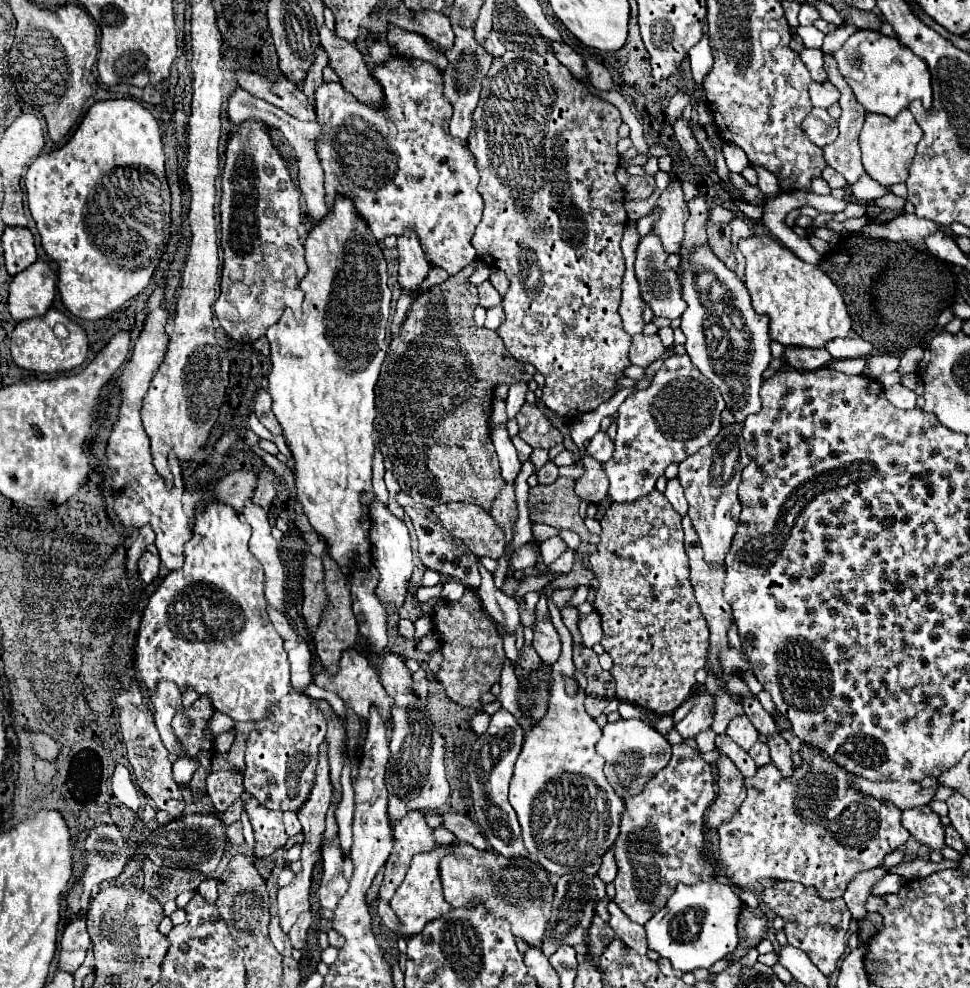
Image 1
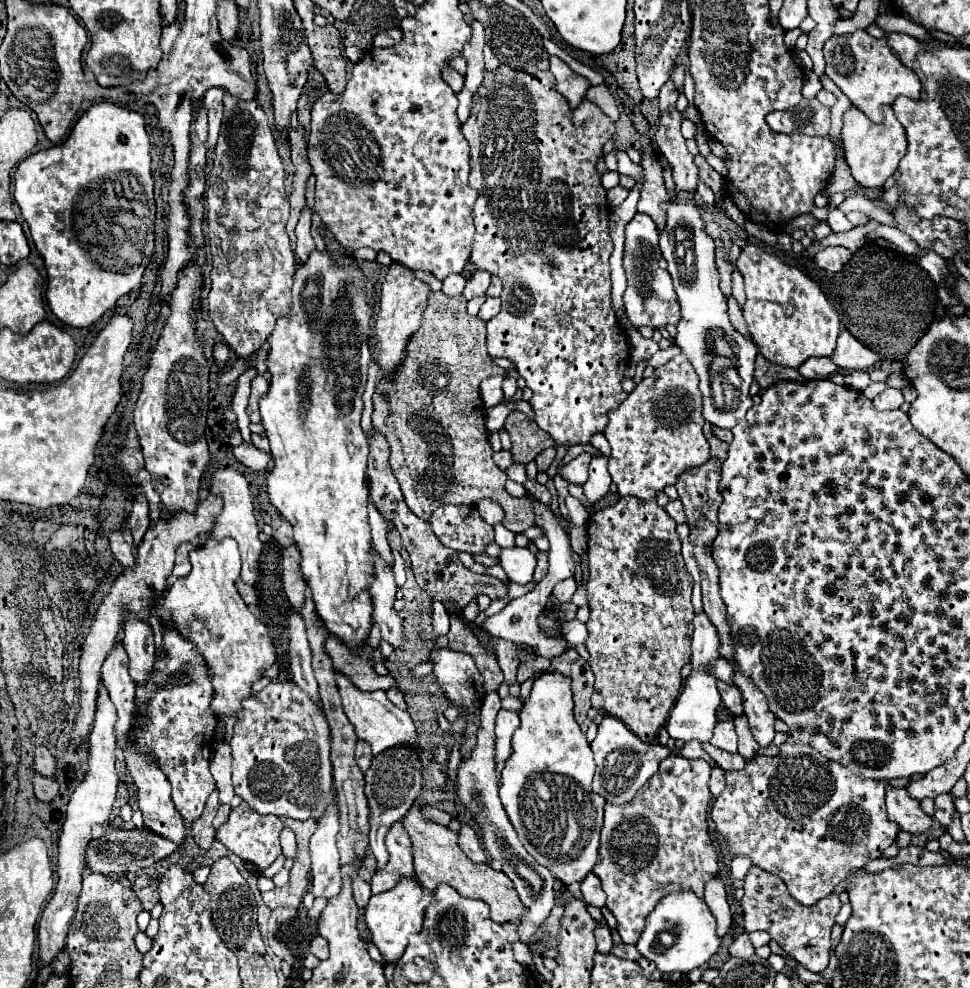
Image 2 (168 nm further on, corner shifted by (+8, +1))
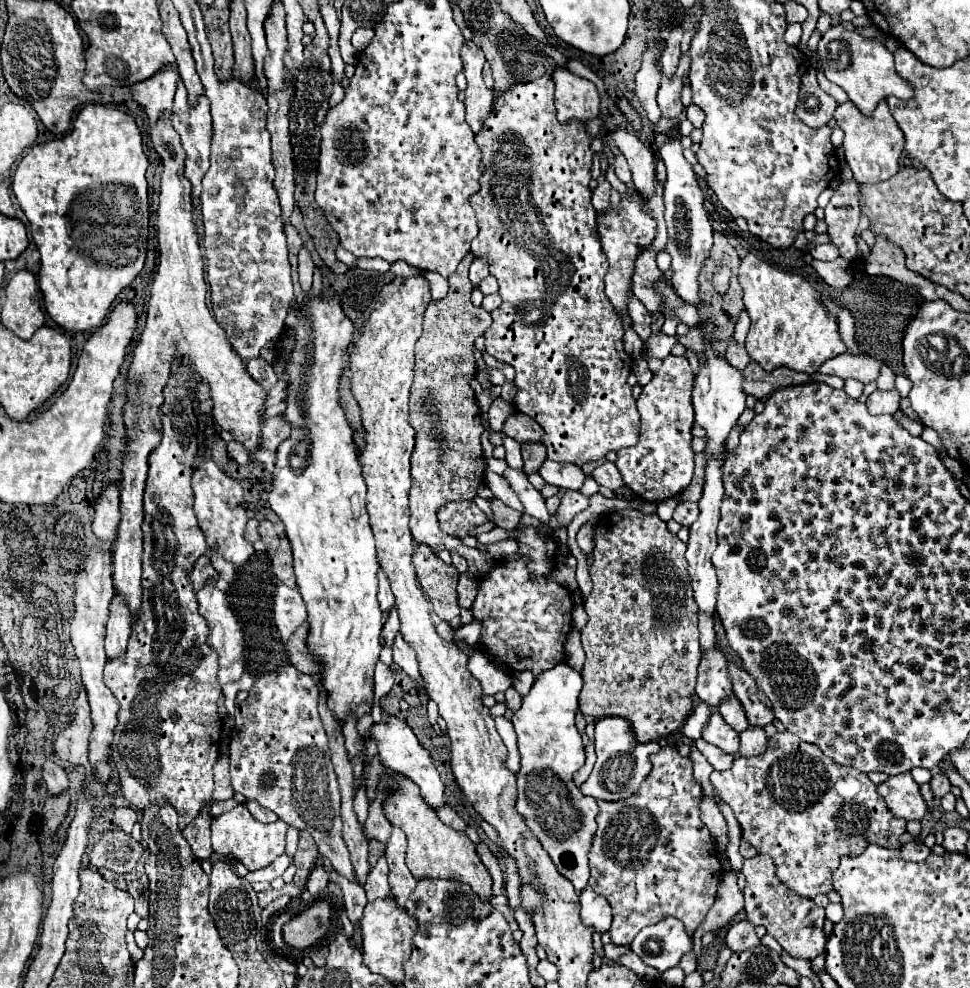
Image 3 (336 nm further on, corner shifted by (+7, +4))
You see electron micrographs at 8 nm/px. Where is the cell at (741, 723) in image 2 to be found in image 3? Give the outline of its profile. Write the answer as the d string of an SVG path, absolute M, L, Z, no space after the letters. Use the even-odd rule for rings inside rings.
M730 696L730 698L720 706L720 714L722 714L722 718L724 718L738 734L750 726L748 720L746 720L746 714L744 714L744 710L742 710L742 704L738 702L736 696Z

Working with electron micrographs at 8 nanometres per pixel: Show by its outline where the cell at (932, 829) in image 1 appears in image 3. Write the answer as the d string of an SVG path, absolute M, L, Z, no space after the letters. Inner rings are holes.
M910 772L890 776L884 784L878 786L878 794L884 796L888 810L902 820L922 822L928 814L928 806L920 796L918 784L912 780Z

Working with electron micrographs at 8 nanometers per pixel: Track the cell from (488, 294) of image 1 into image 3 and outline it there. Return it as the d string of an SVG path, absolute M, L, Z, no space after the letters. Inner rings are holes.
M476 258L476 260L472 262L472 266L470 266L470 280L472 280L472 284L478 288L478 282L482 282L482 278L486 278L488 274L490 274L490 272L488 272L486 260Z

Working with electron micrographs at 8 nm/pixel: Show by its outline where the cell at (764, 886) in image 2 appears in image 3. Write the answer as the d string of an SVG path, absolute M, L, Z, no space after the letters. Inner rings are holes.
M756 854L750 860L744 860L742 874L746 876L744 888L744 910L746 920L754 926L764 926L770 936L778 940L778 944L788 952L792 958L806 958L814 960L816 956L826 952L826 936L824 936L824 908L816 906L814 900L802 898L788 890L776 876L776 868L770 856Z

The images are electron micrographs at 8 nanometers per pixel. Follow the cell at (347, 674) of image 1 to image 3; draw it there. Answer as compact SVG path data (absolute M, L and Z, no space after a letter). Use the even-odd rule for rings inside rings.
M390 716L388 720L382 720L378 724L372 724L370 728L370 738L376 742L378 746L378 756L382 760L382 764L386 768L392 768L394 772L400 772L404 774L406 778L410 778L412 782L416 782L420 786L420 792L422 792L422 798L432 806L432 808L438 808L446 802L444 798L444 784L440 780L440 774L438 770L434 768L432 760L430 760L430 754L428 750L418 742L418 738L414 736L412 728L408 726L406 720L402 718L394 718Z

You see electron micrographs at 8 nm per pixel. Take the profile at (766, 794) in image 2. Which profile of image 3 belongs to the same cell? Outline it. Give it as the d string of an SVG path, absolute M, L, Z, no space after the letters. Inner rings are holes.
M792 732L774 734L768 750L760 756L740 756L734 760L732 768L722 772L714 770L710 782L718 802L726 802L732 808L742 826L742 838L750 842L758 854L768 854L776 864L782 884L804 898L814 898L832 890L832 872L838 868L842 856L858 856L870 844L892 850L902 846L900 836L906 832L906 820L890 814L878 794L878 786L860 770L836 764L832 758L826 758L818 746L802 742Z

